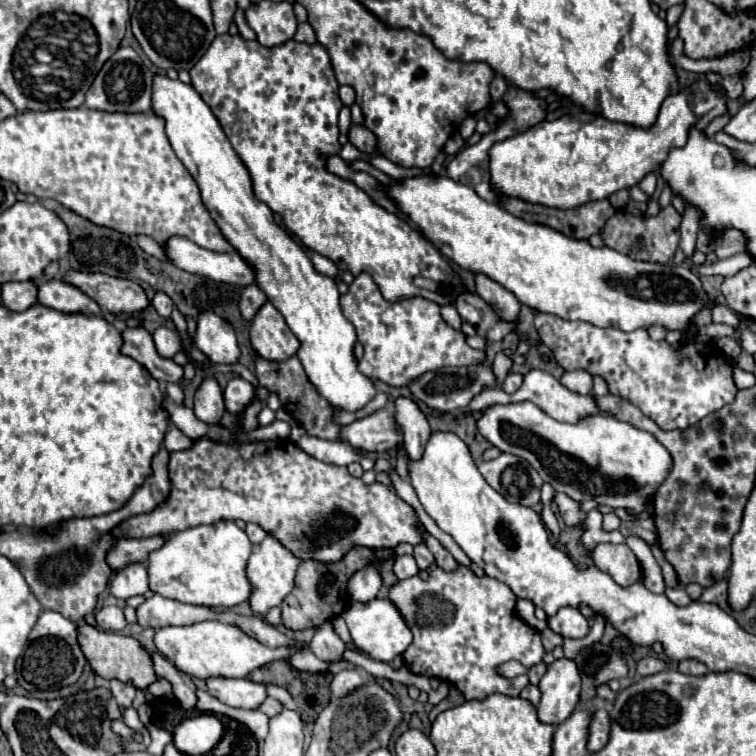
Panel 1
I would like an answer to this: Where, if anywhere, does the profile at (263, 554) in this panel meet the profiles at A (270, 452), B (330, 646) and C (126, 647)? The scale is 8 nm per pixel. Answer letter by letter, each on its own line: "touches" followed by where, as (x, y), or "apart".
A: touches (284, 547)
B: apart
C: apart

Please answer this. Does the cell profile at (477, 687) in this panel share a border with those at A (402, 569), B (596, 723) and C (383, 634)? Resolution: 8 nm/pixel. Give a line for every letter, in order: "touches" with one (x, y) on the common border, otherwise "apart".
A: touches (408, 577)
B: apart
C: touches (403, 619)

